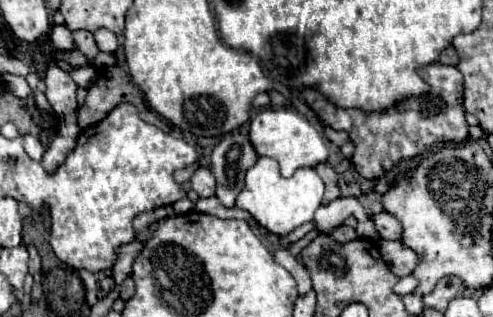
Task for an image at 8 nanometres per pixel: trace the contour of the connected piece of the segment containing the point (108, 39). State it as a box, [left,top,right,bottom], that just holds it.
[93,28,117,52]

